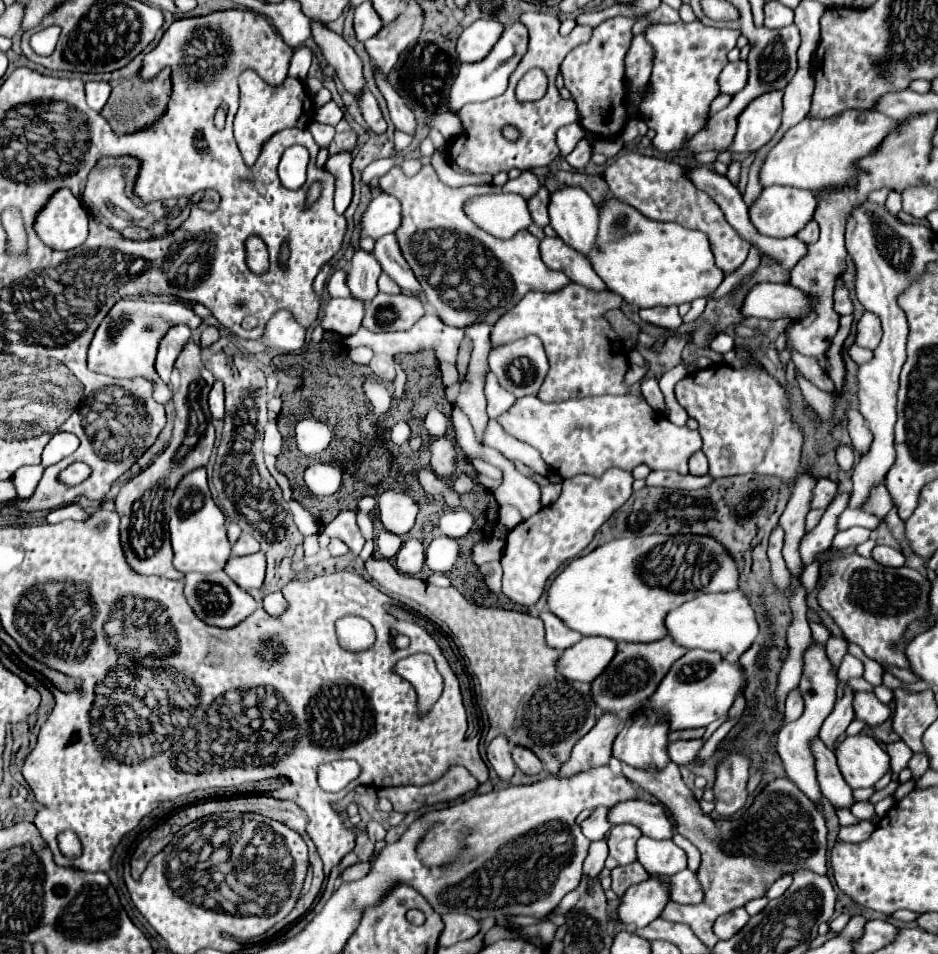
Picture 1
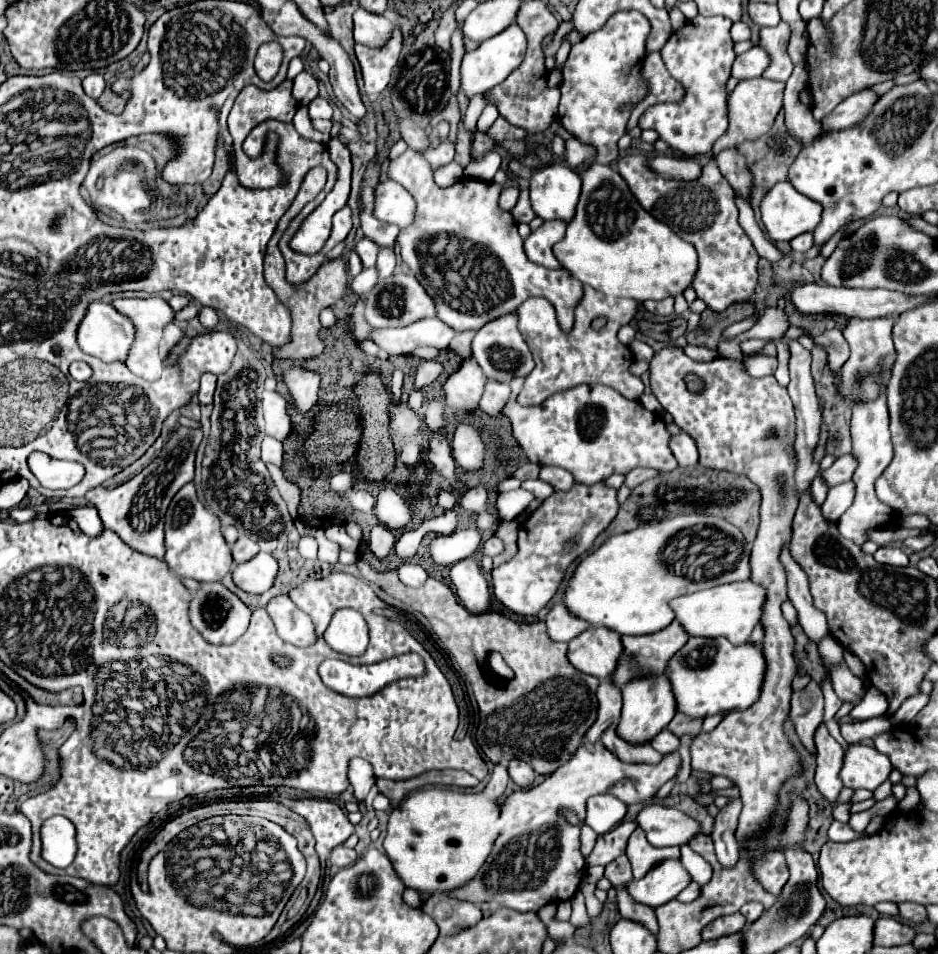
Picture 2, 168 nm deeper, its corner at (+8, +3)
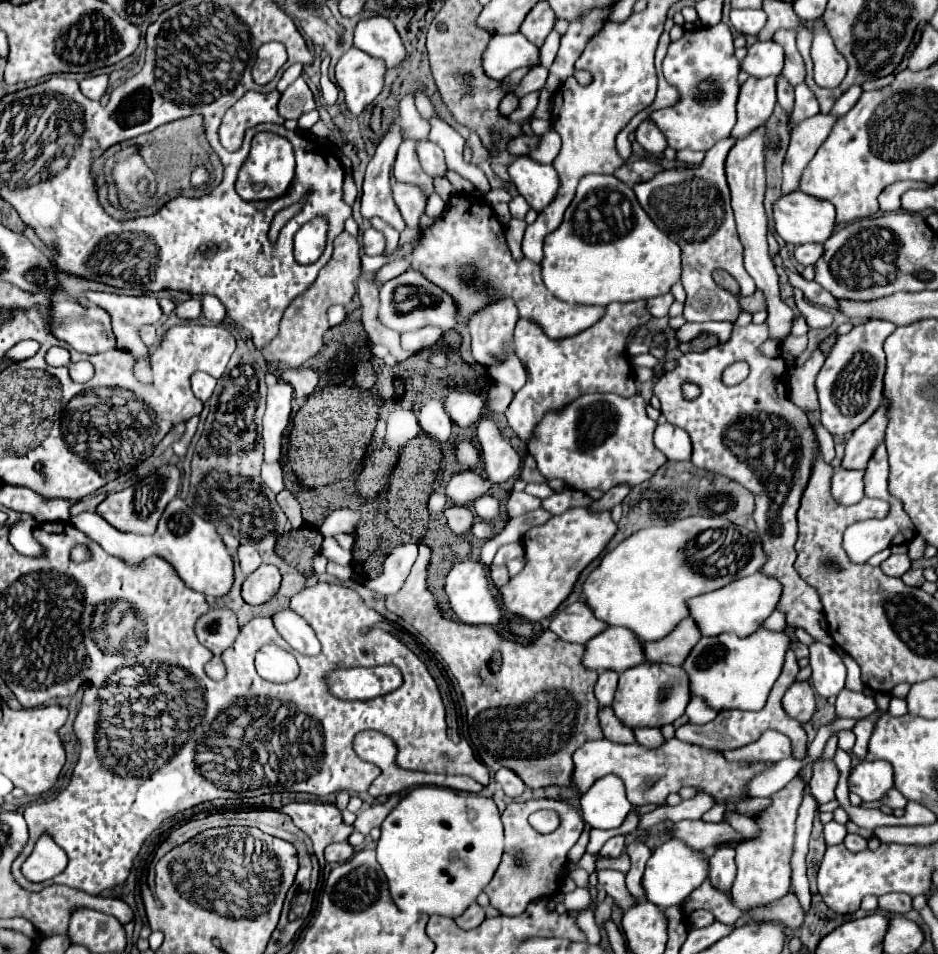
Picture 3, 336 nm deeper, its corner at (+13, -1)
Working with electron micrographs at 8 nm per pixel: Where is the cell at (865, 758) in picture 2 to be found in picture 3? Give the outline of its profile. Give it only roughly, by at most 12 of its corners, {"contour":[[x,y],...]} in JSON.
{"contour":[[861,761],[849,791],[881,801],[893,787],[887,761]]}

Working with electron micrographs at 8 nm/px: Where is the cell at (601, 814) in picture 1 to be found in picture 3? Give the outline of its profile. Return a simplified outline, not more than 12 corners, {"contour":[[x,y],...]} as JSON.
{"contour":[[617,775],[601,777],[581,797],[583,819],[617,829],[631,807]]}

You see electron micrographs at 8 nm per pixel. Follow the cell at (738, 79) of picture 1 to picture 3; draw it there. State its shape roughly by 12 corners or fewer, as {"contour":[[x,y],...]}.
{"contour":[[775,41],[749,47],[741,69],[751,77],[779,75],[783,49]]}

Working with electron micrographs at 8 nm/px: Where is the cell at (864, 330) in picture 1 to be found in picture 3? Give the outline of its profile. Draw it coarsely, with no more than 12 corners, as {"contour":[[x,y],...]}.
{"contour":[[867,321],[839,335],[815,383],[821,423],[849,435],[883,401],[883,341]]}

